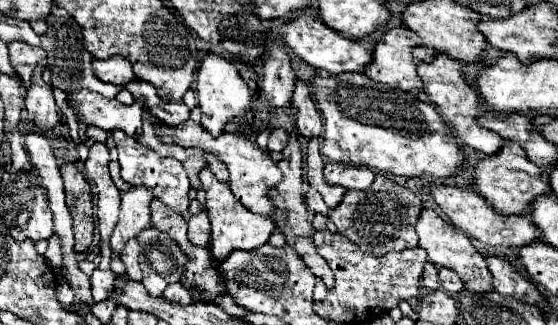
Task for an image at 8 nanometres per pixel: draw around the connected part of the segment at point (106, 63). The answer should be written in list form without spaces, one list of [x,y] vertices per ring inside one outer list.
[[[113,55],[109,59],[97,59],[93,57],[93,73],[105,81],[105,83],[115,83],[115,85],[127,85],[133,81],[133,69],[129,61],[121,55]]]

